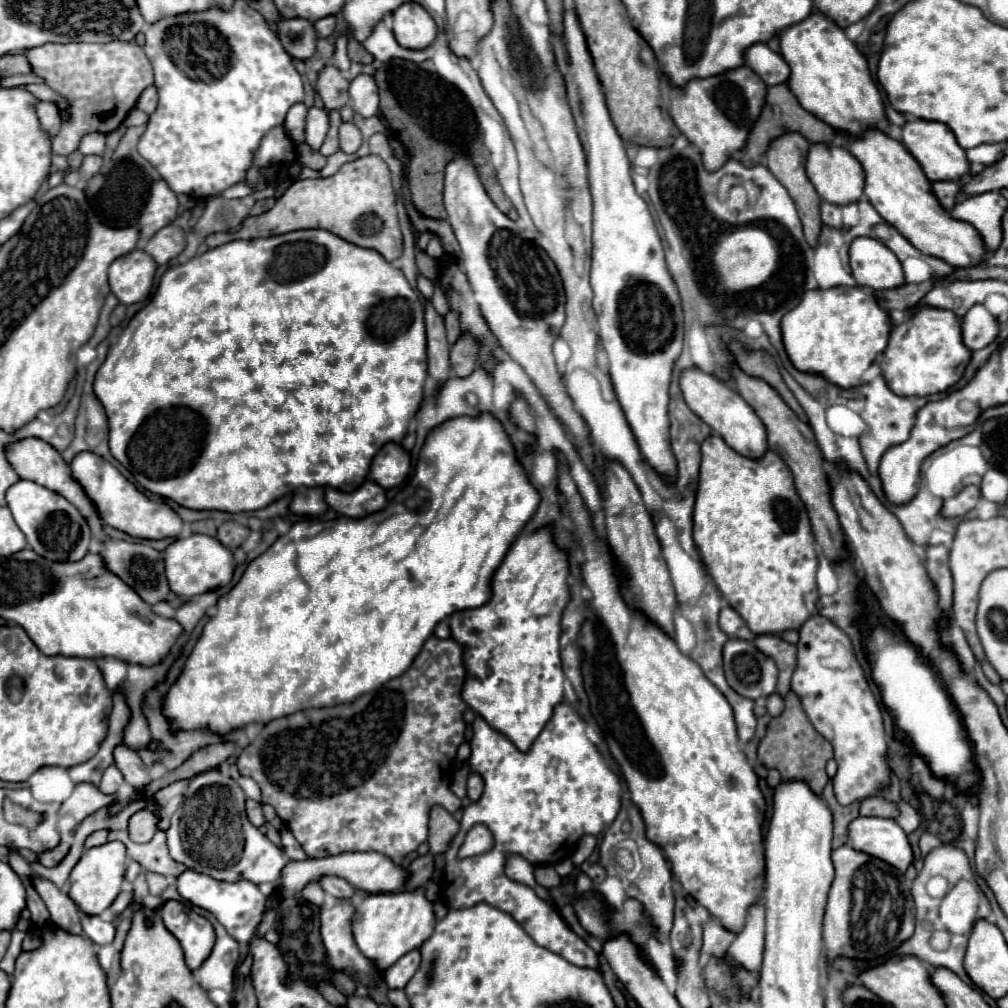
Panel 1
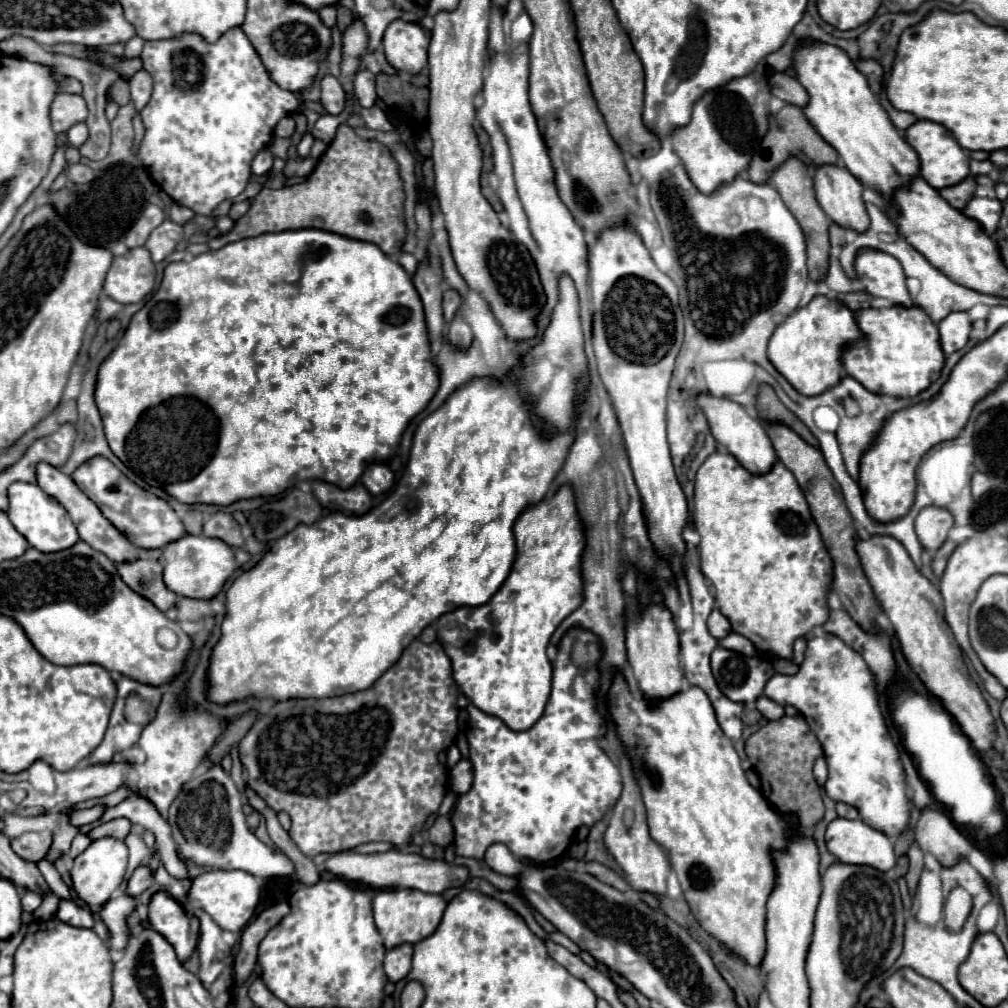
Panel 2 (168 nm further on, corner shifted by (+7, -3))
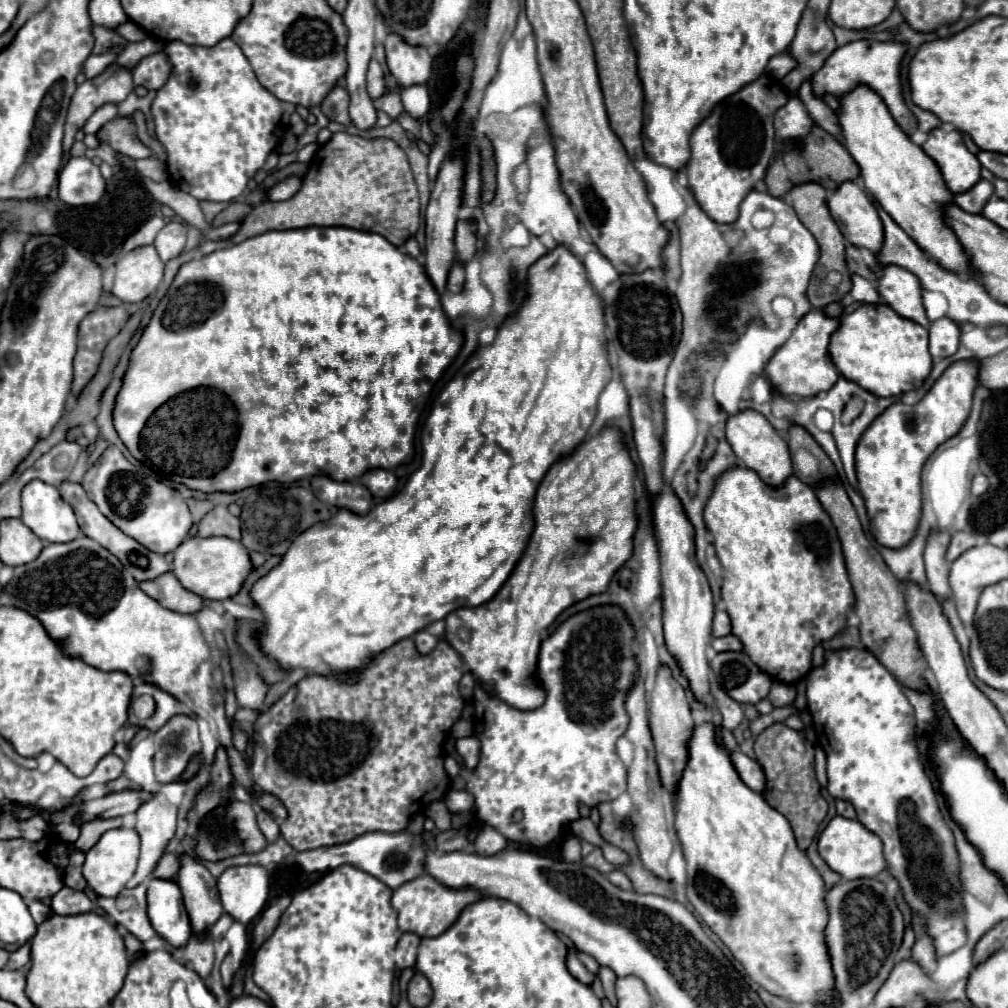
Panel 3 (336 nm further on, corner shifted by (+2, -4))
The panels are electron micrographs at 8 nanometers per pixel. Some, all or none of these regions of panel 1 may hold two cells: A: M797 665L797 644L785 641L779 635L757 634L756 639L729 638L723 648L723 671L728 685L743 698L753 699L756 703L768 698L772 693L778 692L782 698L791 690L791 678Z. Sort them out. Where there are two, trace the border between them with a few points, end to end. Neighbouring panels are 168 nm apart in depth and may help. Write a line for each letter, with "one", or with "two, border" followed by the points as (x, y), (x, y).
A: two, border (753, 641), (776, 664), (778, 677), (775, 691)

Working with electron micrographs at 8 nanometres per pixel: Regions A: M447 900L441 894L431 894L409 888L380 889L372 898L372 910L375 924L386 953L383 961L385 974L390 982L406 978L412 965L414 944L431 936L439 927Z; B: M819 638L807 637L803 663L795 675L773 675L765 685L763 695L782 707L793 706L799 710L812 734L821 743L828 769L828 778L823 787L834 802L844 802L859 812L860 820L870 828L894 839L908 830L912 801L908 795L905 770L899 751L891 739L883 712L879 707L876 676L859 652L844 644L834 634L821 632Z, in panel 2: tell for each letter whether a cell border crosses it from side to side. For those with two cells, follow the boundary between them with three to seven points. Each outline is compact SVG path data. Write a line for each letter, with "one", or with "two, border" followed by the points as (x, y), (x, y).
A: two, border (413, 944), (406, 941), (386, 950)
B: one

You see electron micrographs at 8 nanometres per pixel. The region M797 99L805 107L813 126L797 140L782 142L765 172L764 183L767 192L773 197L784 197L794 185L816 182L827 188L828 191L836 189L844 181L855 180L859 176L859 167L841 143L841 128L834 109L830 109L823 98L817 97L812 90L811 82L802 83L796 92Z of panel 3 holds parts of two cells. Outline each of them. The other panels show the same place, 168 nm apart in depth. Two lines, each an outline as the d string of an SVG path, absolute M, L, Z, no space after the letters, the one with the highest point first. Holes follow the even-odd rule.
M811 82L802 83L802 86L796 92L797 99L800 99L801 103L805 107L805 111L808 112L810 118L813 119L813 124L822 127L828 131L830 135L841 138L841 128L838 124L838 119L834 109L830 109L823 98L817 97L815 91L812 90Z
M813 124L805 136L797 140L782 142L765 172L764 183L767 192L773 197L784 197L794 185L816 182L827 188L836 189L844 181L855 180L859 176L859 167L852 159L841 140L837 139L822 127Z

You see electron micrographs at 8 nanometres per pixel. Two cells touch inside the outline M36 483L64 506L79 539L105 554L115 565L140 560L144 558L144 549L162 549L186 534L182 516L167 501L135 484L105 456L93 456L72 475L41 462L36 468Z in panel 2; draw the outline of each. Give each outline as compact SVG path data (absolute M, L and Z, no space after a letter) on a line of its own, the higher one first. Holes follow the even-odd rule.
M97 455L90 461L85 461L73 472L71 478L79 490L97 505L108 522L139 549L162 549L186 534L182 516L179 516L167 501L135 484L105 456Z
M41 462L36 468L36 483L43 492L46 492L64 506L73 521L73 525L75 525L79 539L87 542L94 550L105 554L107 558L115 562L115 565L122 564L122 562L135 562L135 560L144 558L143 550L130 542L126 536L116 530L115 526L111 525L111 522L108 522L97 505L79 490L71 475L63 473L60 468L55 468L51 464Z

